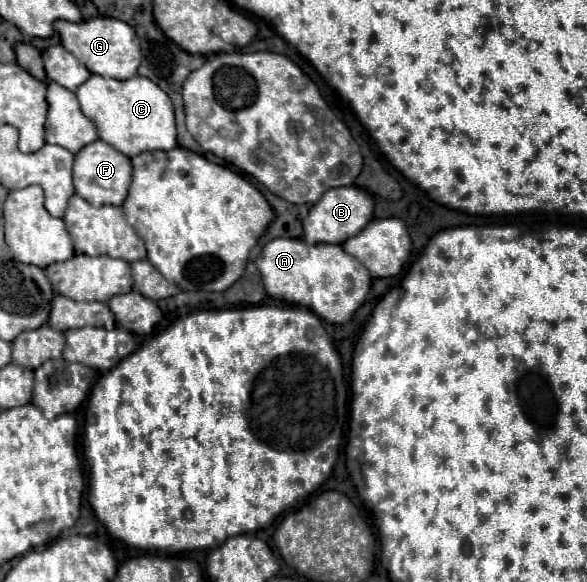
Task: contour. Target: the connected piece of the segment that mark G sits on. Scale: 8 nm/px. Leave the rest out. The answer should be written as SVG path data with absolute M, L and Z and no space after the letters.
M95 16L83 22L57 20L55 30L59 32L61 44L93 74L111 76L117 80L125 80L137 74L137 68L141 64L141 44L139 44L139 36L127 22L107 16Z

